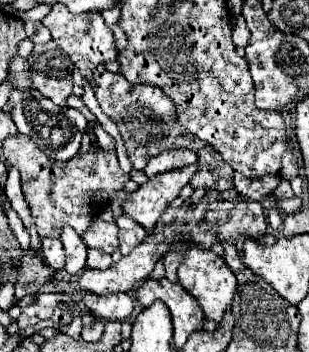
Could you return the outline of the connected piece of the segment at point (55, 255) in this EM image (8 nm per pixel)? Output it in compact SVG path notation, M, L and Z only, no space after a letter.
M42 239L42 259L56 271L64 269L64 251L58 239Z

